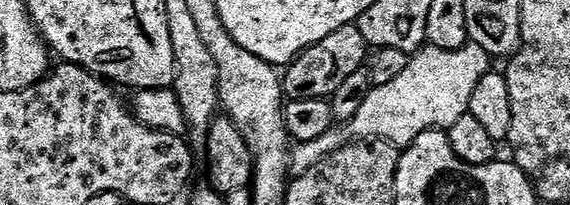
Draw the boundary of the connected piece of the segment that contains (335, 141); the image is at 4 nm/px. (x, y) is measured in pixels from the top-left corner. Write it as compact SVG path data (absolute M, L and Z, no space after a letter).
M472 42L459 50L442 50L428 45L408 57L407 67L401 76L389 80L389 84L374 86L353 120L345 125L332 126L325 136L317 140L298 143L291 152L292 171L296 175L305 173L313 168L313 164L321 164L323 158L346 146L349 140L378 140L406 148L410 142L417 140L417 136L421 136L421 132L447 130L457 124L461 116L469 113L469 100L481 76L490 70L495 75L506 75L508 61L508 57L492 58L485 48Z

